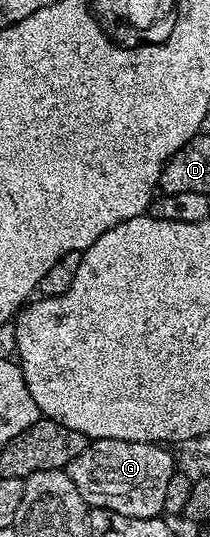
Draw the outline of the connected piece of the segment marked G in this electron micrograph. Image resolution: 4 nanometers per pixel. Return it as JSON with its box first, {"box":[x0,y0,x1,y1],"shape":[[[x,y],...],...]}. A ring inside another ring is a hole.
{"box":[68,439,175,519],"shape":[[[94,439],[87,449],[68,465],[71,481],[90,508],[102,507],[127,517],[155,519],[163,512],[163,497],[175,470],[173,455],[168,446],[139,441]]]}

